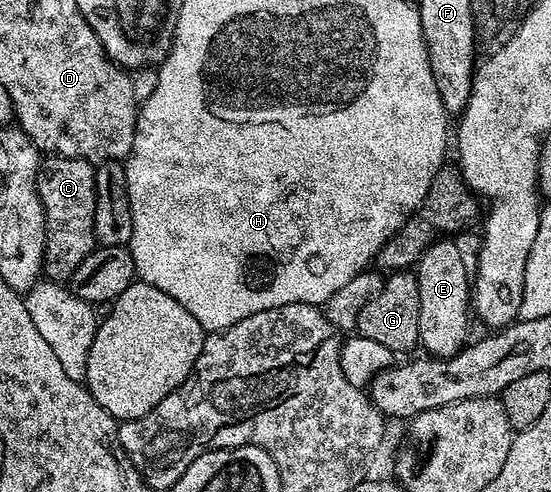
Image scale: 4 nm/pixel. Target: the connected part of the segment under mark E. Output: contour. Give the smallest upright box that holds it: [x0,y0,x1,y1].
[416,240,472,356]

